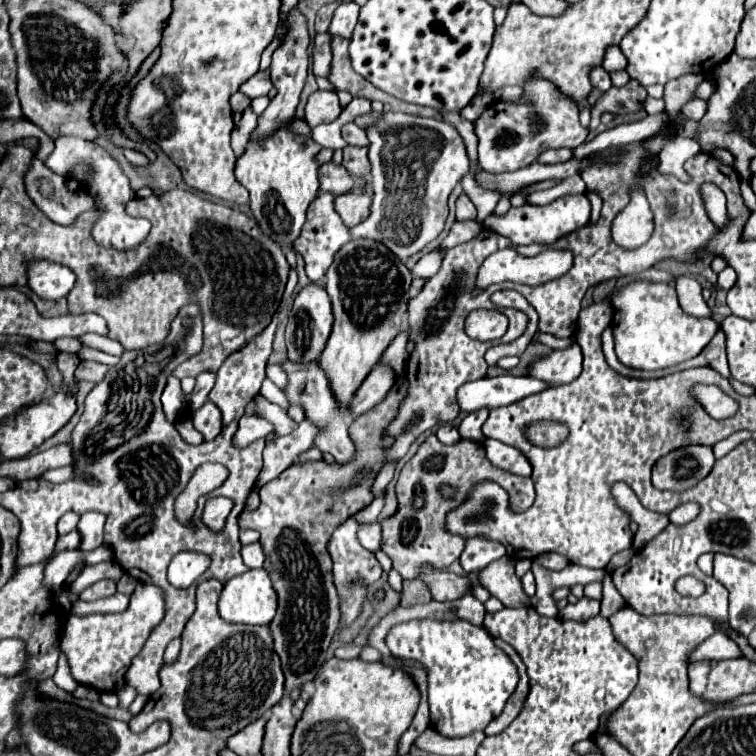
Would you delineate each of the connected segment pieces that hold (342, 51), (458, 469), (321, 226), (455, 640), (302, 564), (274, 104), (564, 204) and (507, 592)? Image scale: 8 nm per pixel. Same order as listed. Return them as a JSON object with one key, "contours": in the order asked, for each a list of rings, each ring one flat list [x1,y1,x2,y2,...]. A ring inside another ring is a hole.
{"contours":[[[332,38,332,72,330,72,330,82,338,88,338,90,346,90,352,96,362,96,362,98,370,98,370,100,382,100,384,104,390,104,392,110,400,110,400,112,412,112,418,116,422,114,422,106,414,106,402,100,396,100,394,96,378,90,376,86,372,86,368,80,364,80,362,76,358,76,352,66,350,66,350,56,348,56,348,40,346,38]],[[430,434,418,448,412,460,406,462,402,468,398,482,396,482,396,496,398,496,398,512,382,522,384,544,382,550,392,558,394,570,400,572,404,580,412,580,420,574,424,564,442,570,458,560,460,552,464,550,464,538,446,530,446,514,458,508,472,492,472,488,480,482,496,482,500,484,508,496,510,504,516,510,528,510,534,504,536,492,532,478,516,476,506,470,492,466,486,458,486,450,482,442,460,440,456,444,440,444,434,434],[440,484,452,484,458,488,454,500,446,500,440,494]],[[324,190,318,192,318,196,312,200,312,206,308,206,308,214,306,214,306,222,302,226,300,238,296,238,294,250,304,258,306,262,306,276,310,278,310,282,320,282,328,270,328,266,332,264,336,252,352,240,350,236,350,228,344,226,342,218,336,214,334,210,334,194,328,194]],[[430,618,402,622,390,630,390,634,386,636,386,644,394,656,414,658,428,668,428,700,432,726,448,738,460,738,476,730,484,730,488,722,502,714,506,700,518,684,518,670,514,662,508,658,508,654,494,644,494,636,484,626,472,626,470,622,458,618,448,622]],[[398,380,386,398,366,414,358,416,349,427,349,436,356,444,356,456,348,464,318,462,294,462,278,478,260,488,262,504,254,512,240,516,240,528,258,530,272,584,278,592,278,612,270,624,274,650,282,660,282,672,286,676,288,692,300,688,304,682,314,680,330,640,340,624,338,592,332,580,332,560,328,554,328,538,332,528,340,526,358,510,366,508,374,494,372,484,384,460,384,450,395,441,386,435,388,422,396,418,400,402,408,394,408,380],[367,472,359,482,356,475]],[[292,8,290,14,286,16,286,32,280,36,280,46,274,50,272,54,272,66,270,66,270,74,272,74,272,82,278,88,278,94,270,100,270,106,266,108,264,114,260,114,258,118,258,128,252,132,252,140,254,138,266,138,270,134,274,134,284,122,288,124,290,118,294,118,298,100,300,100,300,92,302,86,306,82,306,74,308,74,308,46,310,46,310,34,308,34,308,26,306,26,306,16,298,10]],[[576,194,576,196,562,196,546,206,526,204,520,208,510,208,504,216,490,214,490,218,486,218,484,226,510,238,514,244,540,242,540,244,548,246,548,244,556,242,556,238,562,238,564,234,572,234,572,230,586,226,588,220,590,220,590,200,586,194]],[[508,556,490,562,482,570,482,580,478,574,478,582,488,588,492,596,496,596,506,608,530,606,530,598,526,596,520,578,514,572,514,560]]]}

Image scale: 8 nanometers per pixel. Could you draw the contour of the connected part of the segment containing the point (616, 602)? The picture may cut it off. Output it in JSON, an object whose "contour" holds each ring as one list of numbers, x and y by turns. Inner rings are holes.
{"contour":[[610,572,606,574,602,586,604,586,604,596,602,596,602,606,600,606,600,616,608,618,608,616,616,614,616,610,624,608,626,602,624,602,624,598,622,598,622,594,616,590,616,586,612,584]]}

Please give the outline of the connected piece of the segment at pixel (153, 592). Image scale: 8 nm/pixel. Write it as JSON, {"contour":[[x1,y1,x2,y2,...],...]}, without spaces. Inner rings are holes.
{"contour":[[138,584,130,596,128,608,120,614,92,614,70,616,62,630,60,648,68,658,72,678,78,684,90,686,98,692,118,692,126,686,124,674,132,664,132,658,144,648,150,632,162,622,166,610,164,592,160,586]]}

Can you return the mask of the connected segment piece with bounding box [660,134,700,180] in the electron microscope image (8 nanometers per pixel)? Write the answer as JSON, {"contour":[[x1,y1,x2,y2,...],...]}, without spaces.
{"contour":[[674,136,672,140,666,142,666,146,662,148,662,156,660,156,660,170,666,174,674,174,680,180,686,180,686,170,682,168,682,164,694,156,700,150,700,146,694,140,688,140,684,136]]}

